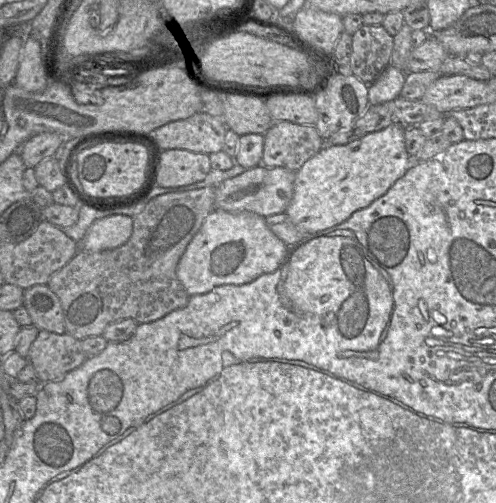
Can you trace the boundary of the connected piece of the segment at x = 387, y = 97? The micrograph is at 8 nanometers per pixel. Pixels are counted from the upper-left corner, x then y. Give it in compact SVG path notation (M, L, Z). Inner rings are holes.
M389 64L375 81L368 84L369 104L384 104L400 97L405 79L404 72Z

